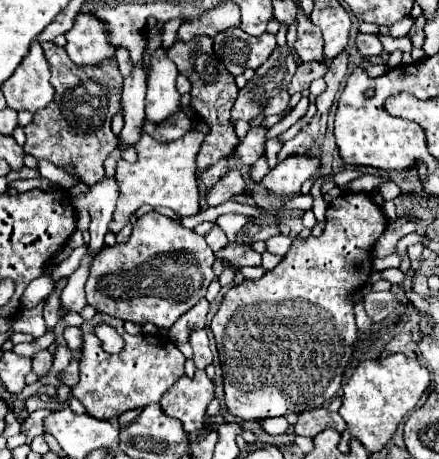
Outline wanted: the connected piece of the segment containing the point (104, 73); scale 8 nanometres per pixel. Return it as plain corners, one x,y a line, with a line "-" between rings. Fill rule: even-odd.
52,41
42,43
42,49
44,49
46,61
52,71
54,101
48,107
36,111
34,121
28,127
24,127
26,129
26,143
22,145
24,155
34,155
36,159
46,159
58,167
64,167
66,171
74,171
82,179
82,183
94,185
100,179
104,179
102,163
108,157
108,153
106,153
108,151
108,123
116,113
122,111
122,85
124,85
122,73
118,71
116,59
82,67
82,65
72,63
68,59
66,51
62,47
56,47

